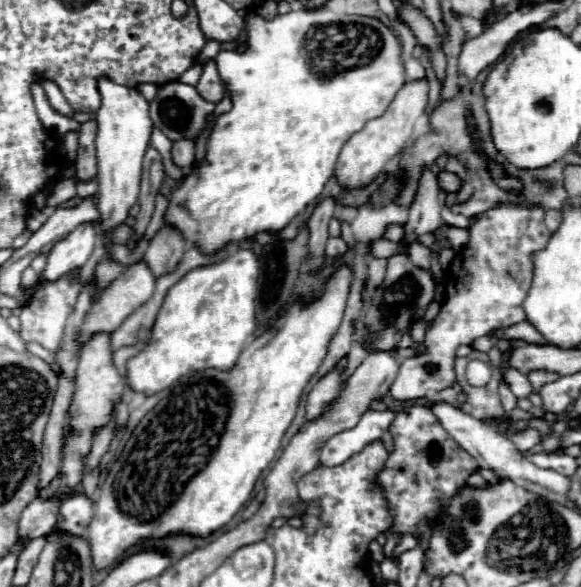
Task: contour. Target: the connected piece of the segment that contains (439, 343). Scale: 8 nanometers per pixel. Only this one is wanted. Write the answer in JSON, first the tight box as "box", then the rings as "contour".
{"box":[390,204,550,402],"contour":[[[496,204],[476,216],[468,228],[468,244],[456,252],[444,272],[446,296],[434,326],[426,332],[426,354],[400,362],[396,380],[390,386],[390,396],[398,402],[424,398],[430,392],[440,392],[454,384],[454,358],[460,344],[472,344],[494,328],[508,328],[526,320],[522,308],[532,282],[530,254],[542,250],[550,240],[550,230],[544,226],[544,208],[528,204]]]}

